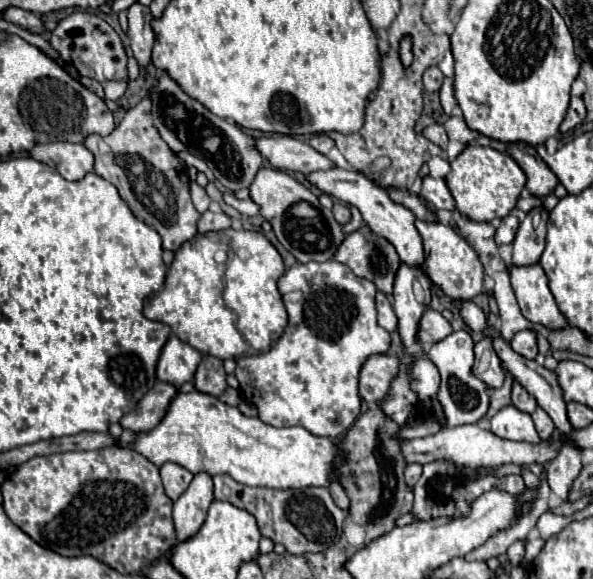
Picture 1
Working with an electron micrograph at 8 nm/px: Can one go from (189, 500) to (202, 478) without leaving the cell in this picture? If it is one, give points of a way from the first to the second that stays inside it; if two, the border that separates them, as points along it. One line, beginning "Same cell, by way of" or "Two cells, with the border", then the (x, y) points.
Same cell, by way of (201, 491)

